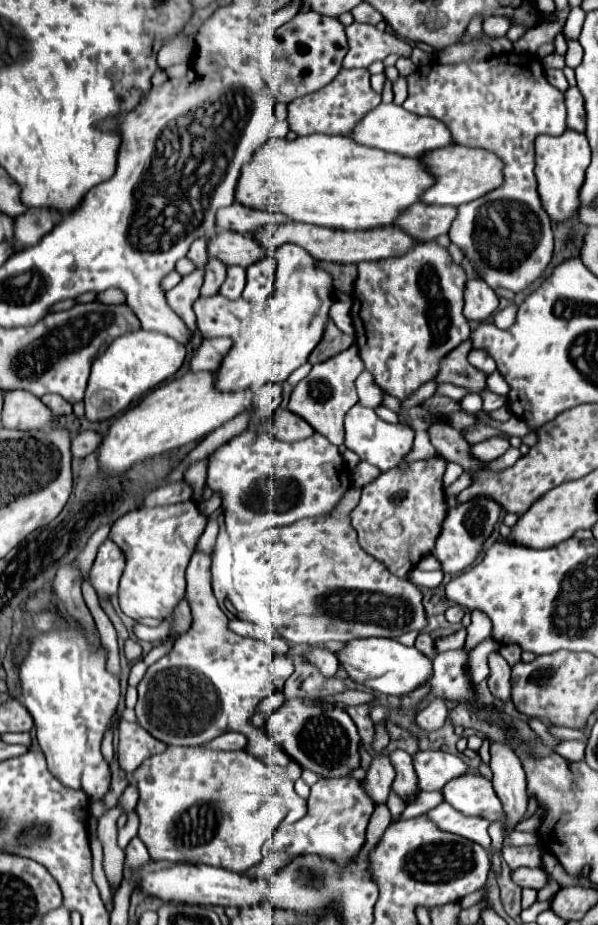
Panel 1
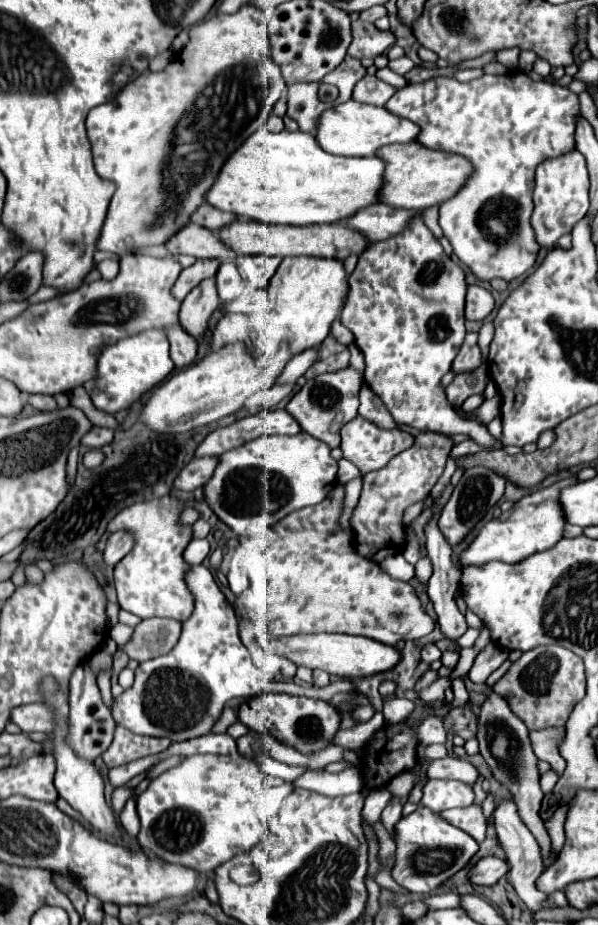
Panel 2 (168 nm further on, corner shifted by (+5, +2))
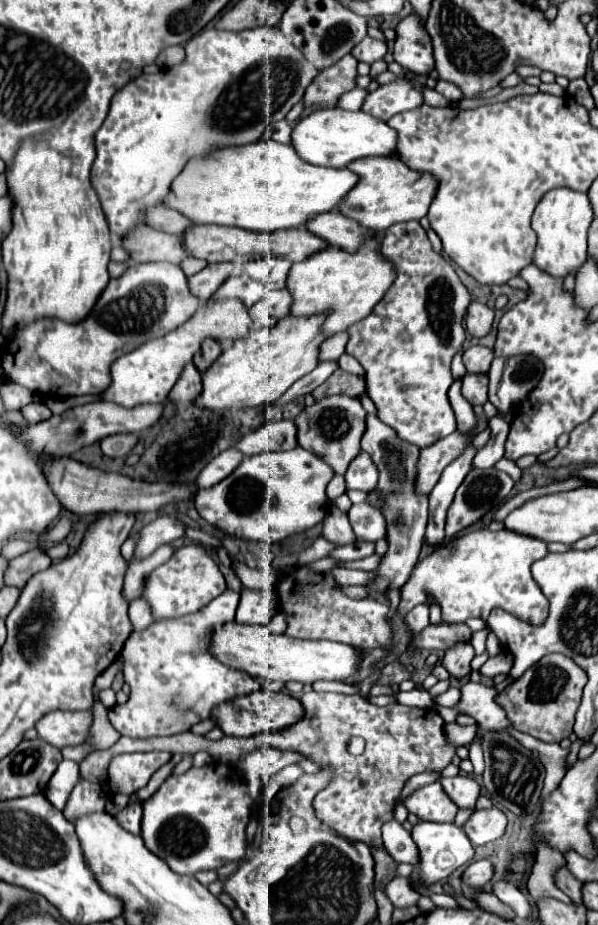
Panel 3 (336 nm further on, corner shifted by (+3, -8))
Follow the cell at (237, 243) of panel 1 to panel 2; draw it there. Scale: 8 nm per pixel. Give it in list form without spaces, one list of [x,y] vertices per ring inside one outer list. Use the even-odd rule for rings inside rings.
[[[188,223],[178,233],[174,233],[164,247],[170,255],[194,255],[196,259],[230,259],[234,261],[234,253],[222,245],[222,241],[208,229],[200,229],[200,225]]]

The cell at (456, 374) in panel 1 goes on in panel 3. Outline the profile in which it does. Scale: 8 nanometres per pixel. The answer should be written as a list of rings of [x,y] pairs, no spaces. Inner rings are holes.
[[[472,345],[462,355],[462,361],[468,373],[486,373],[490,369],[492,359],[494,359],[492,349],[482,347],[482,345]]]

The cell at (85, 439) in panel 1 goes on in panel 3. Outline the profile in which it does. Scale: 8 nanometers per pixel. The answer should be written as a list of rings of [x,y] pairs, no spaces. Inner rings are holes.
[[[110,435],[100,441],[100,449],[106,457],[124,457],[136,443],[136,435]]]

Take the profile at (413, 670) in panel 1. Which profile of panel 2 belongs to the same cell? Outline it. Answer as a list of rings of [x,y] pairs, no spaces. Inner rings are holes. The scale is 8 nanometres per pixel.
[[[308,633],[308,635],[288,635],[274,641],[274,651],[280,657],[286,657],[296,667],[322,669],[330,675],[354,679],[354,677],[370,677],[374,673],[382,673],[392,669],[400,661],[400,651],[380,641],[358,637],[358,635],[332,635],[332,633]]]

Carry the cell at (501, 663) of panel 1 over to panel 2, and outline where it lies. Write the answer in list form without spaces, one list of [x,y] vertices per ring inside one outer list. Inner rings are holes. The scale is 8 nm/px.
[[[490,693],[490,697],[486,697],[486,701],[480,707],[476,739],[480,741],[480,753],[486,759],[494,779],[498,779],[500,785],[514,797],[514,803],[518,807],[518,813],[522,817],[524,825],[530,829],[530,833],[536,837],[536,841],[538,841],[538,845],[542,849],[544,869],[548,869],[558,859],[558,853],[554,853],[550,837],[548,837],[548,831],[544,827],[544,821],[538,815],[544,793],[540,789],[538,759],[534,755],[534,751],[532,751],[526,725],[510,711],[510,707],[506,705],[506,701],[502,701],[502,697],[496,697],[496,693]]]

